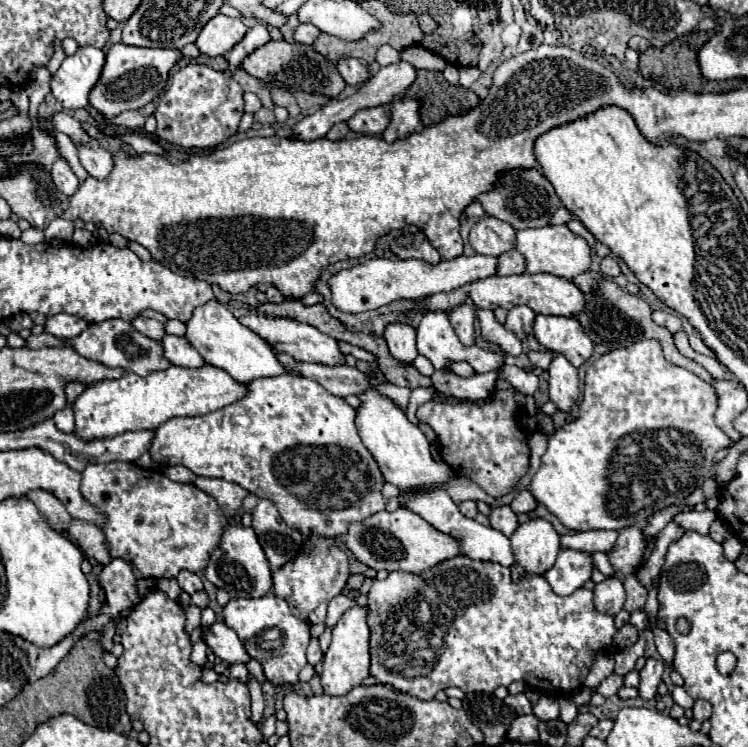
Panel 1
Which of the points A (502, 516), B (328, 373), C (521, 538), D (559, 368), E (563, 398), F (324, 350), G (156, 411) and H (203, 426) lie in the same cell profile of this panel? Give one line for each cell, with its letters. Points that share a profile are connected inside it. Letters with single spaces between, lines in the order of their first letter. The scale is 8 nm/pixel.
A
B
C
D E
F
G
H

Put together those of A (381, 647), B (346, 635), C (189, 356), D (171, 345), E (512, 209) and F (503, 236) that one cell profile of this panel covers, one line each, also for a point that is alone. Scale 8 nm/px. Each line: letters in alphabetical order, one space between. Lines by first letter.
A
B
C D
E
F

